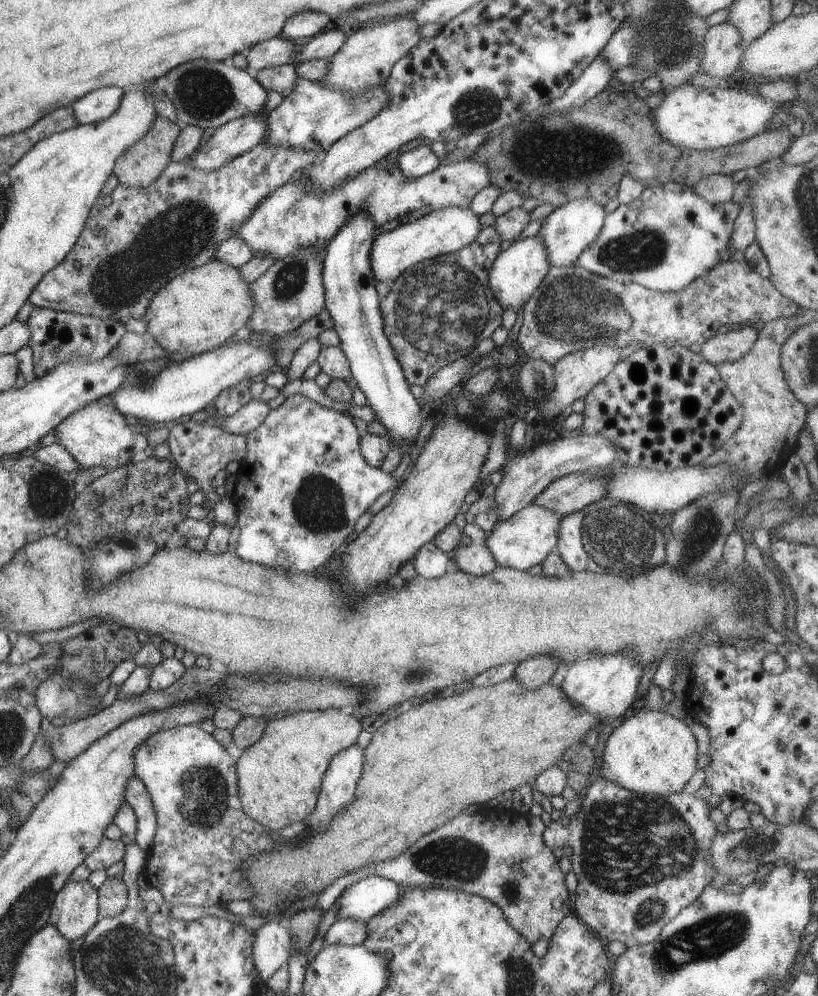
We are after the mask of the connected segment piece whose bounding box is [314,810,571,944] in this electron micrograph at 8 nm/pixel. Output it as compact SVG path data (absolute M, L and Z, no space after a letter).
M497 812L497 826L495 818L489 818L485 814L461 814L445 822L443 826L423 834L421 838L413 841L413 844L403 850L397 858L389 862L375 862L369 866L361 866L359 870L340 876L333 884L327 886L321 894L316 896L315 908L319 908L322 913L335 903L337 896L341 894L353 882L359 878L375 874L383 878L392 880L404 888L447 888L459 890L467 894L477 895L496 904L507 920L507 924L513 930L517 930L529 944L537 940L549 940L557 924L561 922L563 916L571 912L569 906L569 892L565 887L564 873L559 869L558 861L551 853L551 849L543 842L542 832L545 824L541 819L529 814L526 816L515 816L511 820L511 812Z

